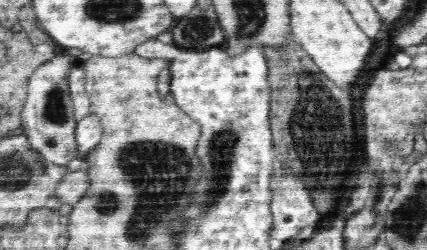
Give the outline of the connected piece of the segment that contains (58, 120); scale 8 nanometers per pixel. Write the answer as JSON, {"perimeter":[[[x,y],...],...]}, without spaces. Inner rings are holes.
{"perimeter":[[[54,55],[52,60],[44,62],[29,78],[27,98],[20,112],[21,127],[32,148],[57,166],[66,167],[74,158],[80,158],[75,141],[75,109],[68,85],[68,76],[75,67],[76,58],[73,56]]]}

